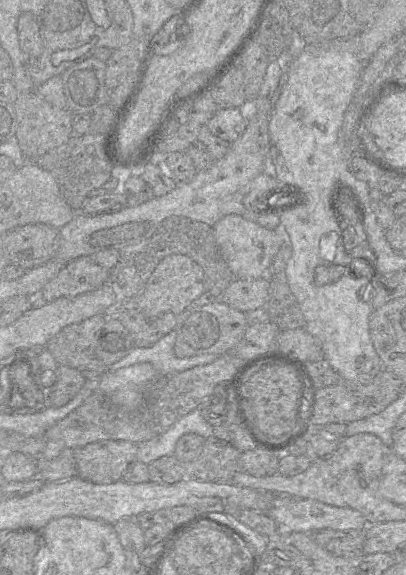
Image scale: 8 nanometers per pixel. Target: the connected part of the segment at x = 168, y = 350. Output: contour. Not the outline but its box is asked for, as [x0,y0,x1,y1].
[108,329,218,375]

